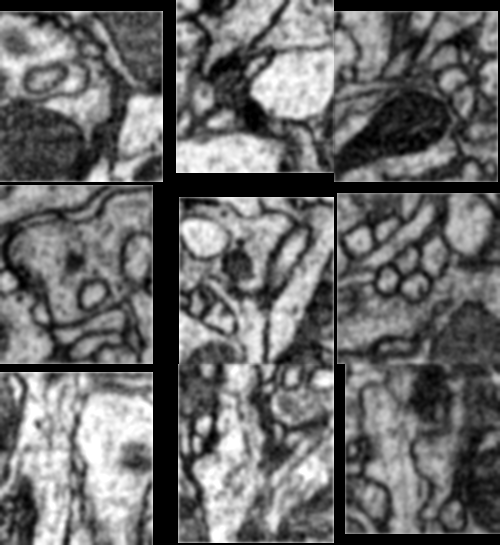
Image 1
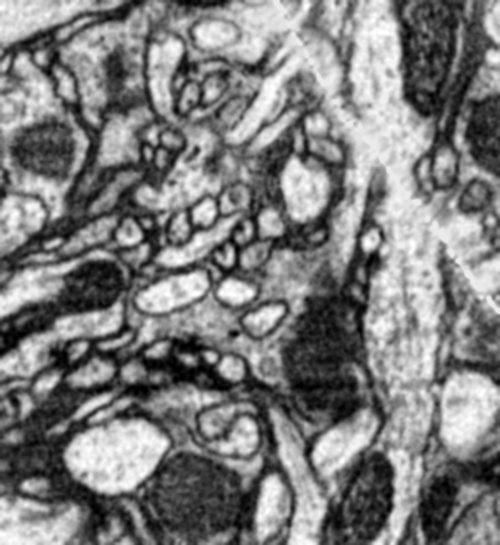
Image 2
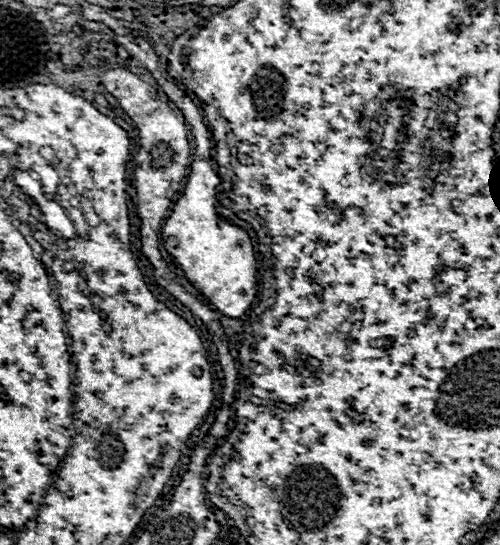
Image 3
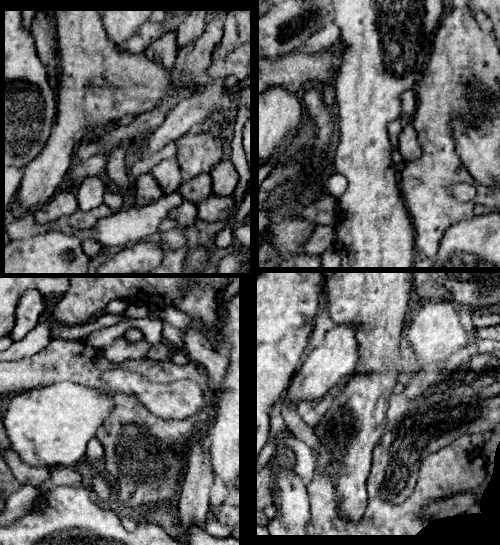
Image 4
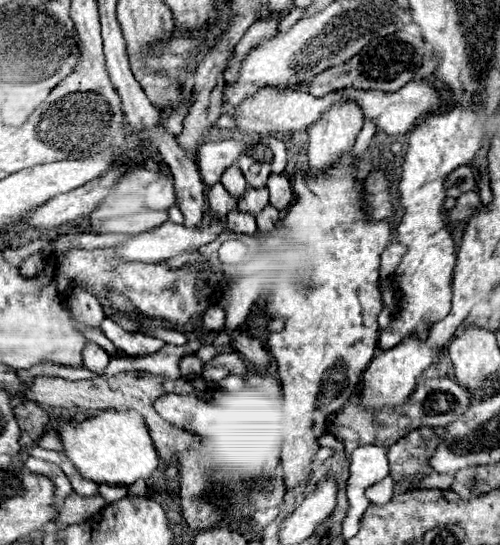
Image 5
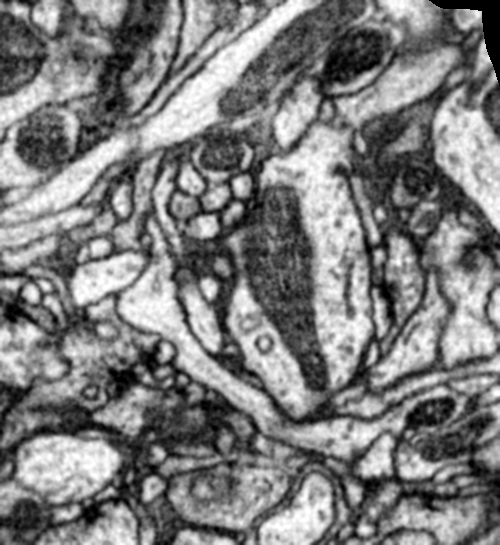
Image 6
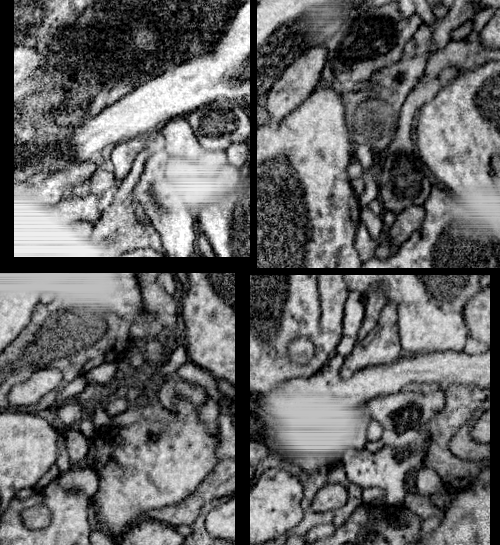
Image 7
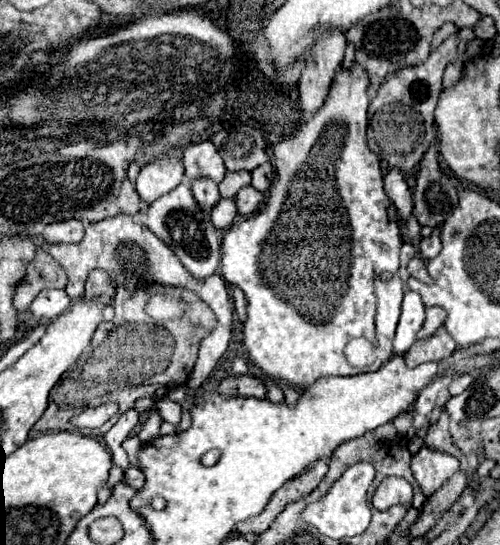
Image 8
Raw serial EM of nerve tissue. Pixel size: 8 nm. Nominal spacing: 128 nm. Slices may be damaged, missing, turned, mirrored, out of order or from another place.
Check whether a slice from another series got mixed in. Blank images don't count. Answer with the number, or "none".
3

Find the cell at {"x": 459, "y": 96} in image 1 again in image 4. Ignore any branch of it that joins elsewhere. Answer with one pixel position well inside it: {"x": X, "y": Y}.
{"x": 81, "y": 219}

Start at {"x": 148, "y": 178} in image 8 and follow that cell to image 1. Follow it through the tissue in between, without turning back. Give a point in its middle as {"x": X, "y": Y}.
{"x": 455, "y": 77}

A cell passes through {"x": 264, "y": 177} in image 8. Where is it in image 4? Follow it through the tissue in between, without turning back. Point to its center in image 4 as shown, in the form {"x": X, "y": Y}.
{"x": 225, "y": 178}

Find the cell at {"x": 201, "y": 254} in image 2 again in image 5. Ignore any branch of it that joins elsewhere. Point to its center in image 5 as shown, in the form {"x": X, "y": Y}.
{"x": 172, "y": 240}

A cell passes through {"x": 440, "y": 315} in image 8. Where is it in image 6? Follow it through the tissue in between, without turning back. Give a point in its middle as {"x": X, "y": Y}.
{"x": 404, "y": 283}

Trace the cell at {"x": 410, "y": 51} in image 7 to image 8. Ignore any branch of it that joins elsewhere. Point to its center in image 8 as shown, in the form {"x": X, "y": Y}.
{"x": 446, "y": 31}

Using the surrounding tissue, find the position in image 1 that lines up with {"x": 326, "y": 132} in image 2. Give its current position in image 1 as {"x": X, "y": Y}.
{"x": 320, "y": 331}

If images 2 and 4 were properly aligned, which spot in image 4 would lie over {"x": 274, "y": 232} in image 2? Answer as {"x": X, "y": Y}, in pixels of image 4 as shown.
{"x": 237, "y": 200}

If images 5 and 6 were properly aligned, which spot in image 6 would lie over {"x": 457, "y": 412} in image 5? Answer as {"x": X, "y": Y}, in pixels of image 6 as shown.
{"x": 441, "y": 417}

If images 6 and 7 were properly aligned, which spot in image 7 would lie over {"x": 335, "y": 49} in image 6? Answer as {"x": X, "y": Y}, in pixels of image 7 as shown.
{"x": 334, "y": 41}

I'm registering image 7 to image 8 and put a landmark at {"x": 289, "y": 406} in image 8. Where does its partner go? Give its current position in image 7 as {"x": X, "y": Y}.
{"x": 220, "y": 400}

